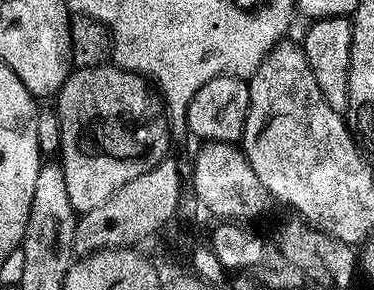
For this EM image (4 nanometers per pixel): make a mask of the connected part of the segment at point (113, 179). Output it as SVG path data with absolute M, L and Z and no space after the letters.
M116 65L78 67L69 72L67 81L55 96L55 102L57 102L55 110L59 117L59 125L61 126L59 162L65 171L67 197L71 197L71 205L74 211L78 213L84 213L95 209L99 205L103 205L103 201L107 201L107 197L111 197L116 191L123 189L123 185L127 185L127 181L135 181L135 177L147 173L155 165L159 165L161 159L166 158L170 154L169 143L171 144L171 136L169 133L169 119L165 116L164 102L160 94L151 86L150 80L146 76L137 74L136 71L125 71L122 67Z

